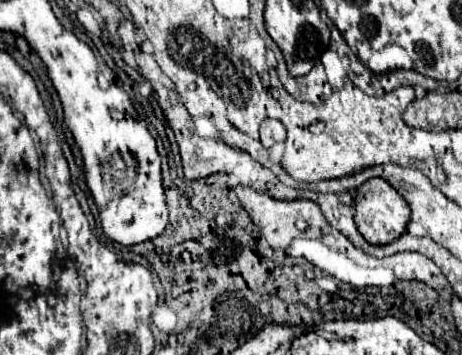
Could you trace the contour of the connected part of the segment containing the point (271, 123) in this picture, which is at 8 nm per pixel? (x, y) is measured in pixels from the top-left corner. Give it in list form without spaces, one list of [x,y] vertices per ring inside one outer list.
[[[265,119],[261,123],[261,143],[263,143],[263,147],[271,147],[279,141],[285,141],[285,127],[277,119]]]

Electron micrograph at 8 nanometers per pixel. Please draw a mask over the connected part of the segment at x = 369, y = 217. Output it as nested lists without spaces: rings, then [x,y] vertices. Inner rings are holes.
[[[369,179],[357,189],[355,223],[357,223],[357,229],[365,237],[367,243],[371,243],[371,245],[389,245],[389,243],[397,241],[407,231],[409,219],[411,219],[409,203],[387,181]]]

